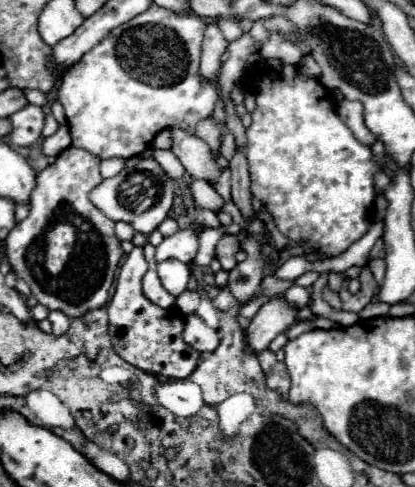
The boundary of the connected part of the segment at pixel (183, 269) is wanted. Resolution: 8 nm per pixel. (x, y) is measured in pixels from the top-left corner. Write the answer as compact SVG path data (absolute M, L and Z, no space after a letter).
M164 260L164 262L156 264L156 272L158 272L162 286L170 294L178 296L180 292L186 290L186 284L188 284L188 278L190 278L188 264L180 262L180 260Z

